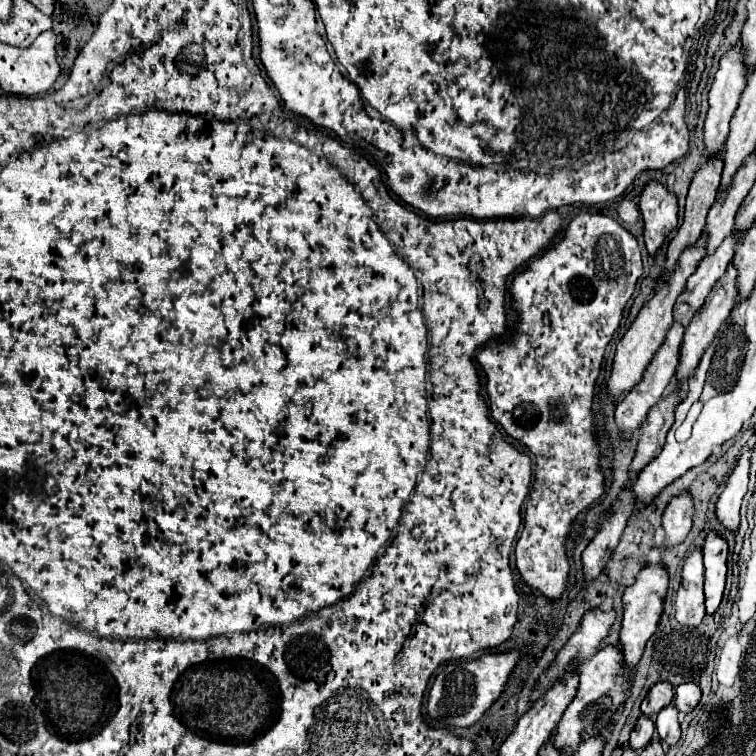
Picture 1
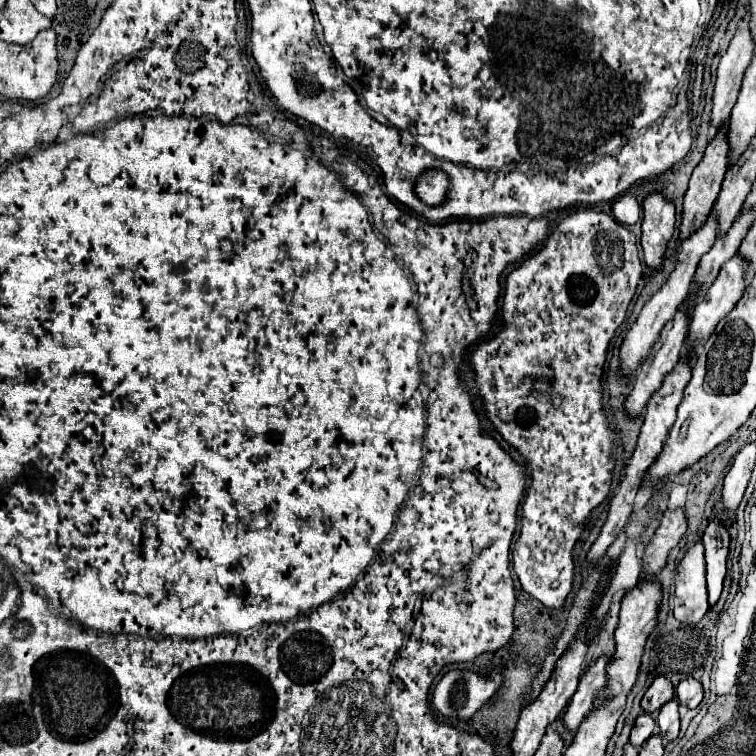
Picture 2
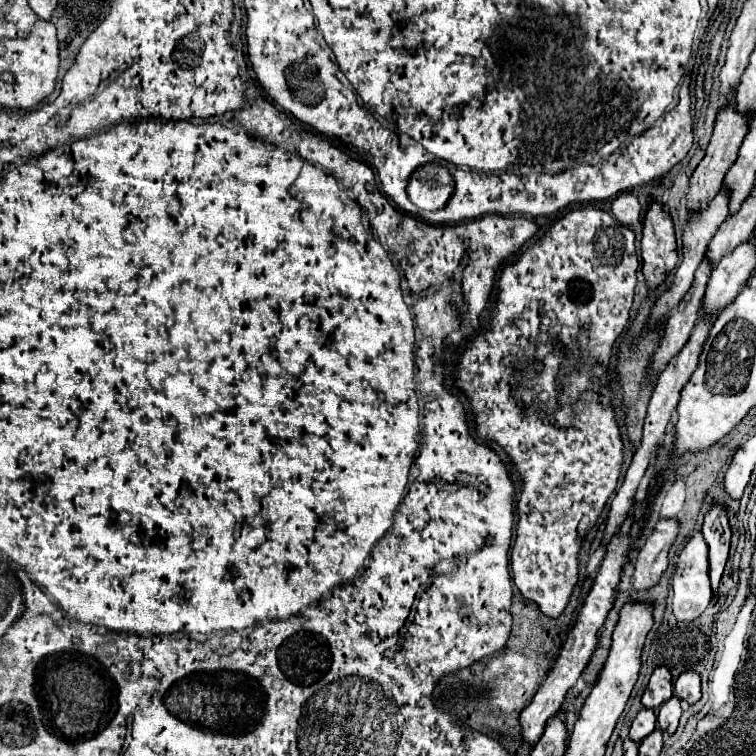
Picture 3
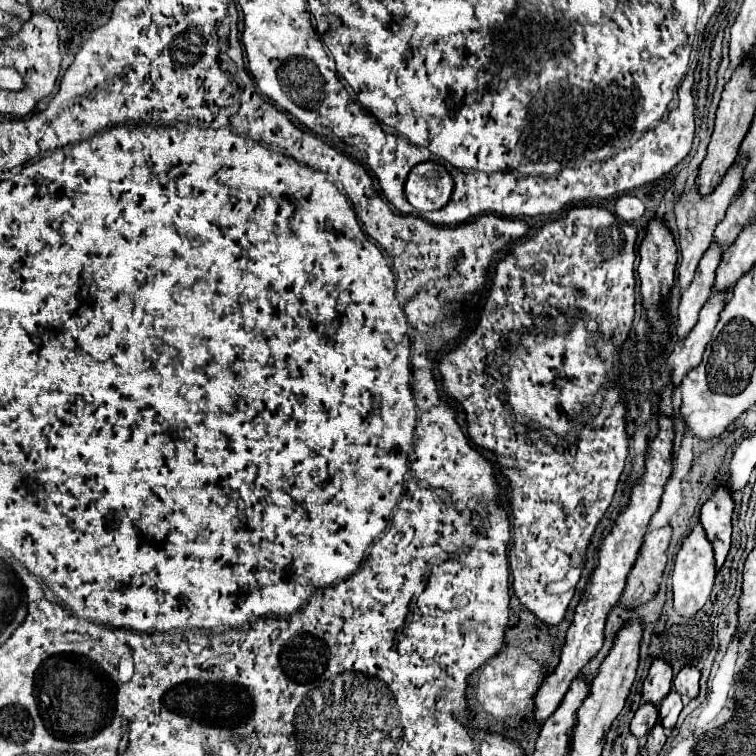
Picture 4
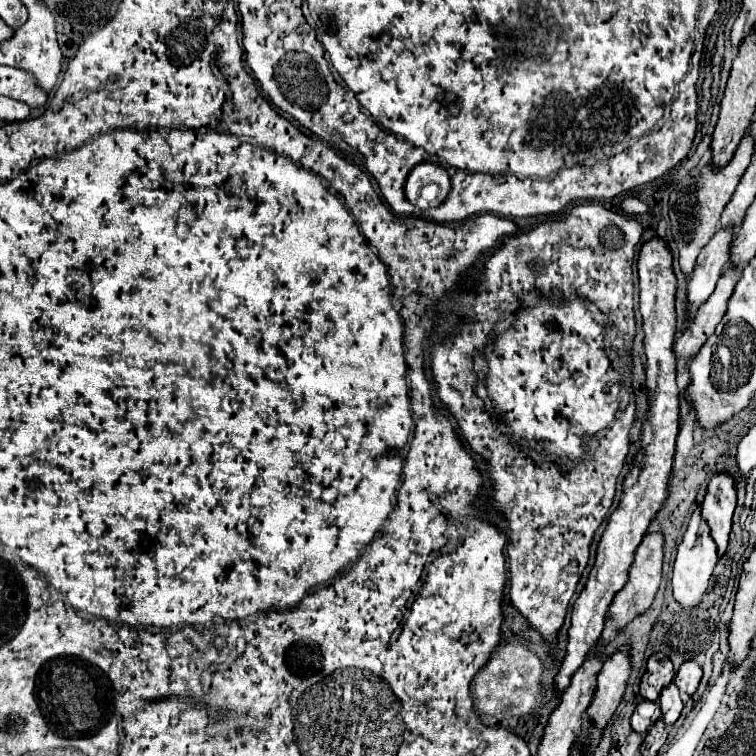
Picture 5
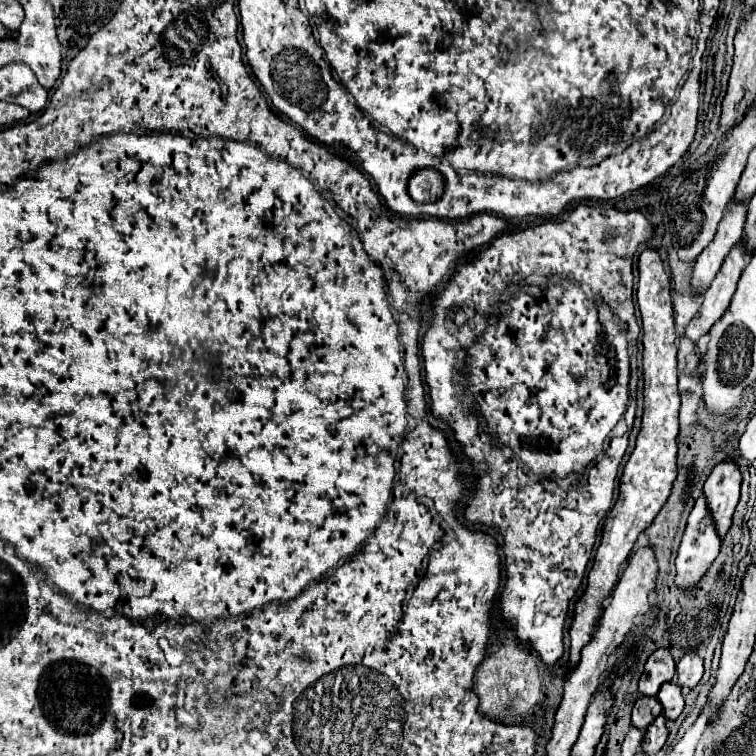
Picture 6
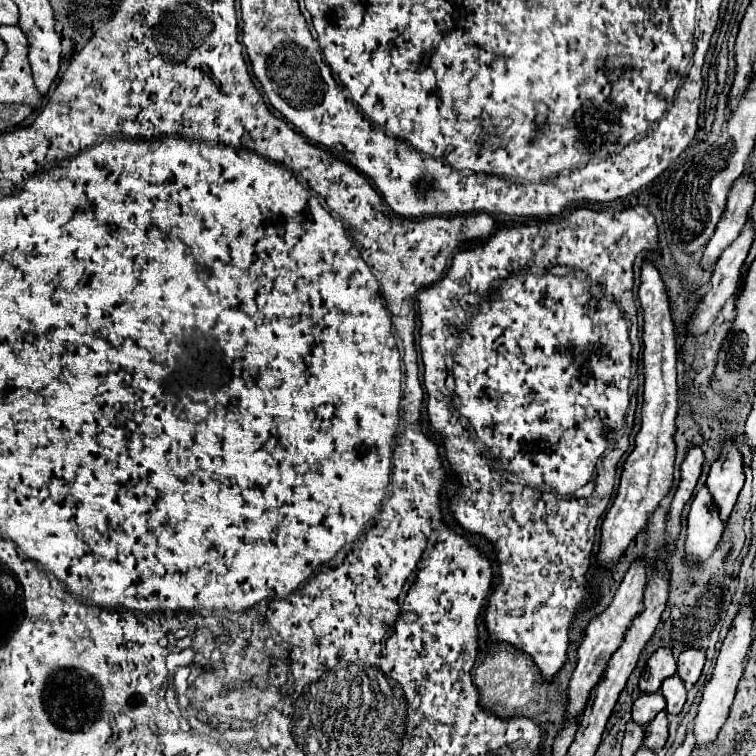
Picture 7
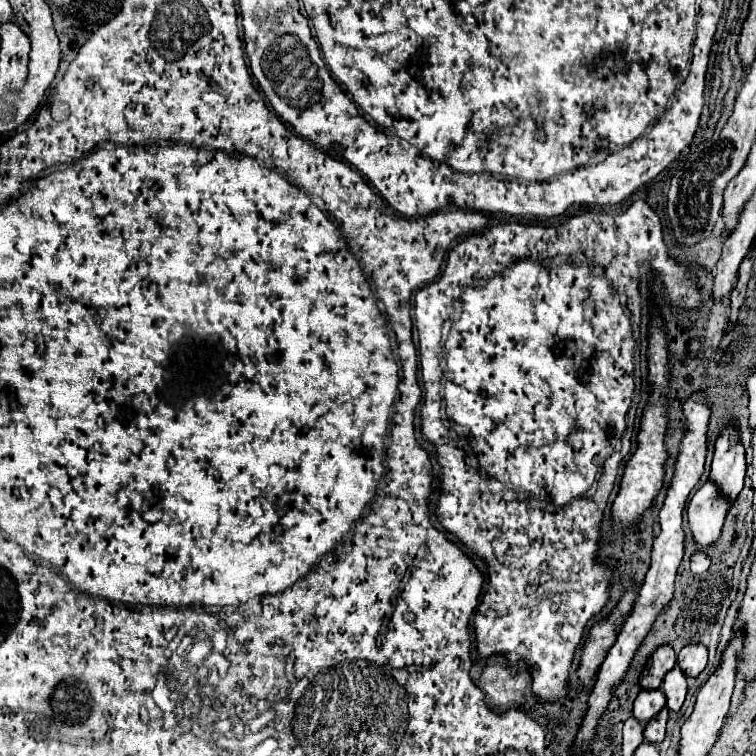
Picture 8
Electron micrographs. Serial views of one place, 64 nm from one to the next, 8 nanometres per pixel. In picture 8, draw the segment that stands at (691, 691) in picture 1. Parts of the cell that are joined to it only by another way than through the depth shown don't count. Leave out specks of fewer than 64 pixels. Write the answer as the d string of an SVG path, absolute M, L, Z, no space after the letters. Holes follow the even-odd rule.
M702 644L684 646L678 654L678 666L686 678L696 678L708 662L708 650Z

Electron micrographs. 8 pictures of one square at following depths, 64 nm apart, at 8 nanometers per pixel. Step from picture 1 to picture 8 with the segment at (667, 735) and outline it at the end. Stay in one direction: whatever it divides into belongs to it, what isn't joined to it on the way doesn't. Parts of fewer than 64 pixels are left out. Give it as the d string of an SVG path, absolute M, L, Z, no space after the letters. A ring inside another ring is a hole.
M678 666L666 674L666 678L662 682L662 692L666 694L668 710L678 712L686 698L686 678Z

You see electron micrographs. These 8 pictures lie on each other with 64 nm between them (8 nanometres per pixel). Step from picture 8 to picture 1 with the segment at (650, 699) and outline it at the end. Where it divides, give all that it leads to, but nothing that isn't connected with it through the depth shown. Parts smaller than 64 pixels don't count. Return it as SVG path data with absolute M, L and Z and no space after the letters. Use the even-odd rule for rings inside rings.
M640 716L636 722L636 728L630 734L630 748L640 750L640 748L648 746L652 736L654 736L654 722L646 716Z

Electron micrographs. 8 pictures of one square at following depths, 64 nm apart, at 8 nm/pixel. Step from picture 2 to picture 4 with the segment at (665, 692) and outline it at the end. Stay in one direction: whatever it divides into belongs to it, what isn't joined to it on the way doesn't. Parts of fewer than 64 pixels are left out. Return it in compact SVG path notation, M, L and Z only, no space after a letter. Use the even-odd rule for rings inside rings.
M654 660L644 680L642 700L658 706L668 696L670 688L672 688L672 668L662 660Z

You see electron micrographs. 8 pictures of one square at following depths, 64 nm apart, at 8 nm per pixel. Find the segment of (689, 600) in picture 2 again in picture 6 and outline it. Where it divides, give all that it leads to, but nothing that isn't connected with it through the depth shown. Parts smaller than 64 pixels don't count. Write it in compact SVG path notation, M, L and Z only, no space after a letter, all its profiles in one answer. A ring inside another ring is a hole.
M700 496L696 500L690 516L688 516L688 526L684 530L684 536L682 536L682 542L680 542L680 548L678 548L678 556L676 556L676 578L674 578L676 588L682 590L682 592L688 592L694 586L698 586L700 580L710 570L712 562L716 560L718 552L720 552L720 538L716 534L716 528L714 528L712 516L708 512L706 500L704 500L704 496Z

